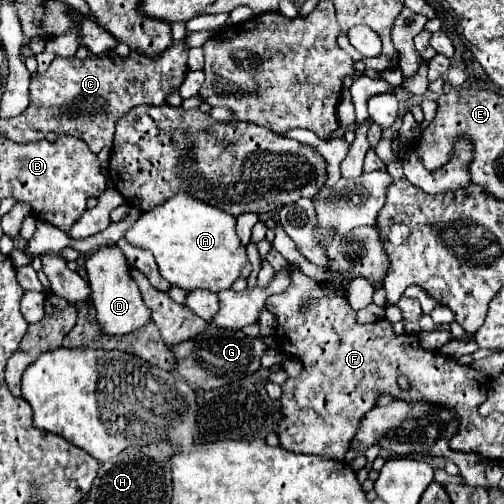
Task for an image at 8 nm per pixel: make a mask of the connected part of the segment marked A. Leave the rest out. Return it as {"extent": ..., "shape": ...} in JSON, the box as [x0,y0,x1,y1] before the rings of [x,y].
{"extent":[124,193,248,293],"shape":[[[184,193],[150,213],[142,213],[124,237],[130,245],[152,251],[162,277],[186,291],[208,289],[218,293],[230,289],[248,261],[246,247],[236,235],[236,219],[222,213],[222,209],[194,201]]]}

